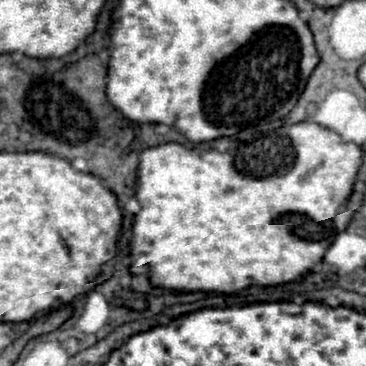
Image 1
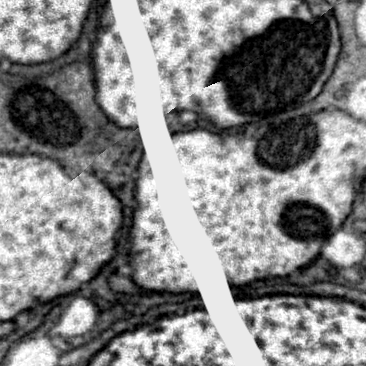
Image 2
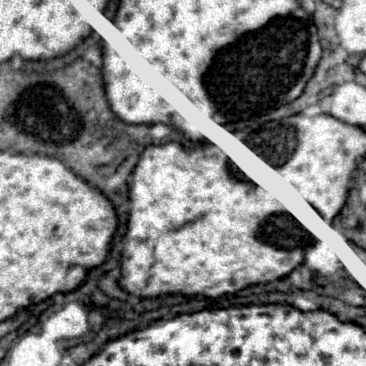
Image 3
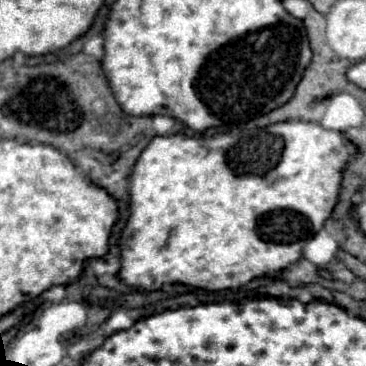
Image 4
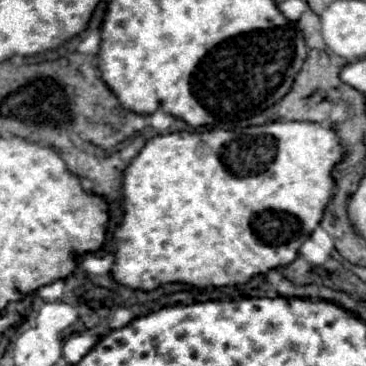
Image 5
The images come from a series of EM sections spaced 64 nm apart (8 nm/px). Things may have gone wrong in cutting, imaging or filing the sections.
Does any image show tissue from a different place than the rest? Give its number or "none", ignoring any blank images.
none

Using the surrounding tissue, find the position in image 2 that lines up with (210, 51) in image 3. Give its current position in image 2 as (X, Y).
(212, 54)

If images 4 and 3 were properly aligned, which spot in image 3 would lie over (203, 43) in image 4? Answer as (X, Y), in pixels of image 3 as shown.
(207, 39)

